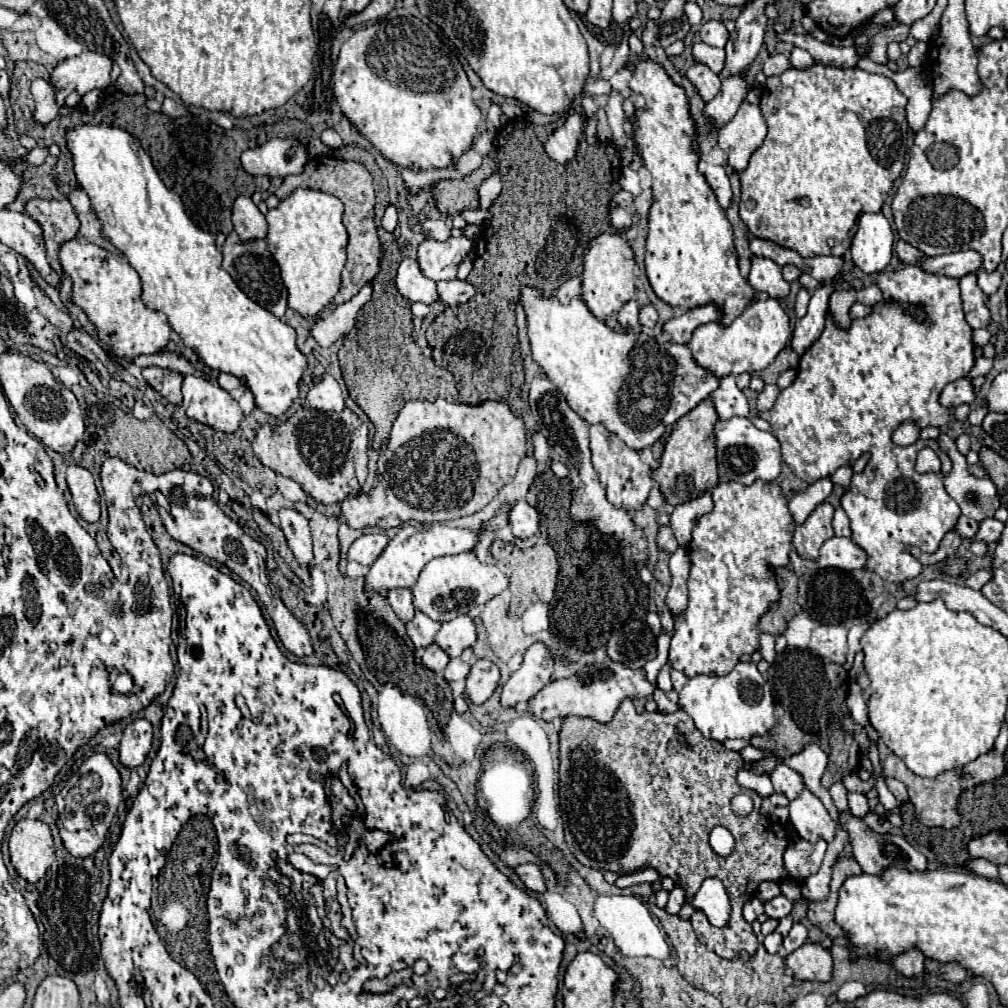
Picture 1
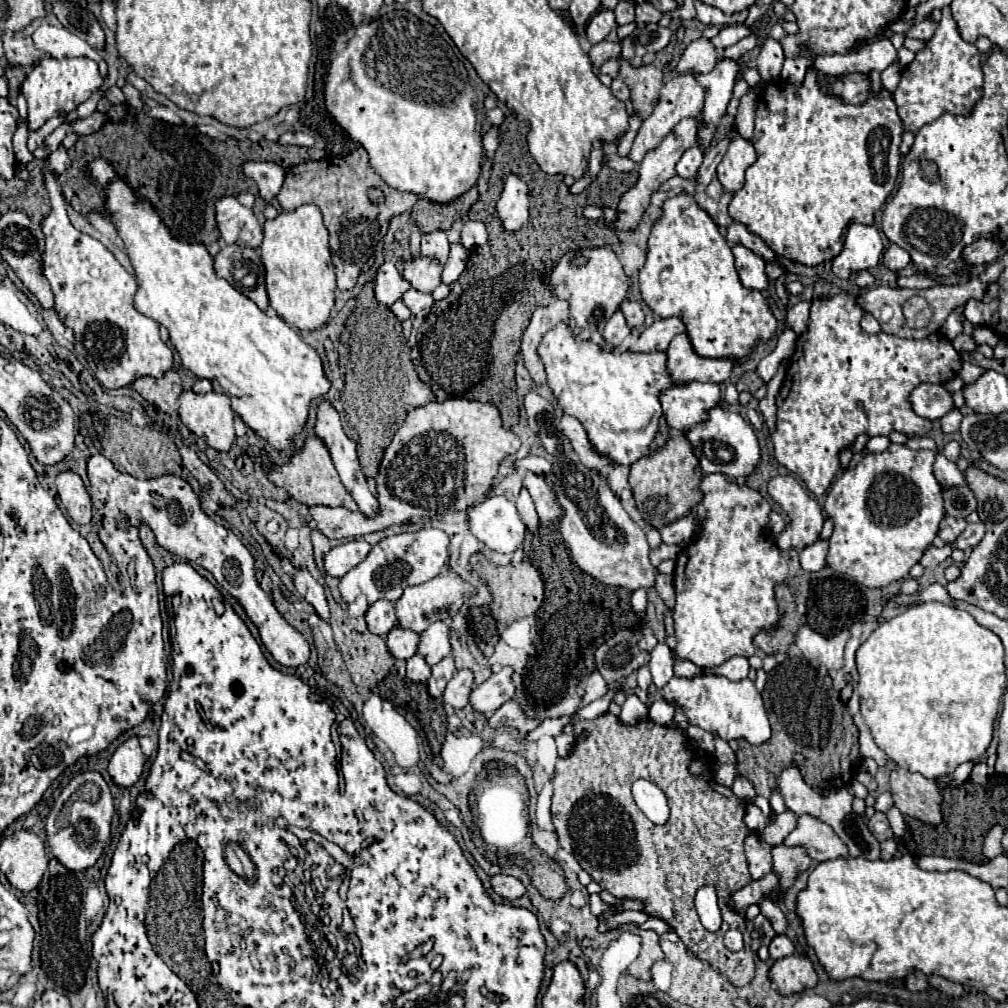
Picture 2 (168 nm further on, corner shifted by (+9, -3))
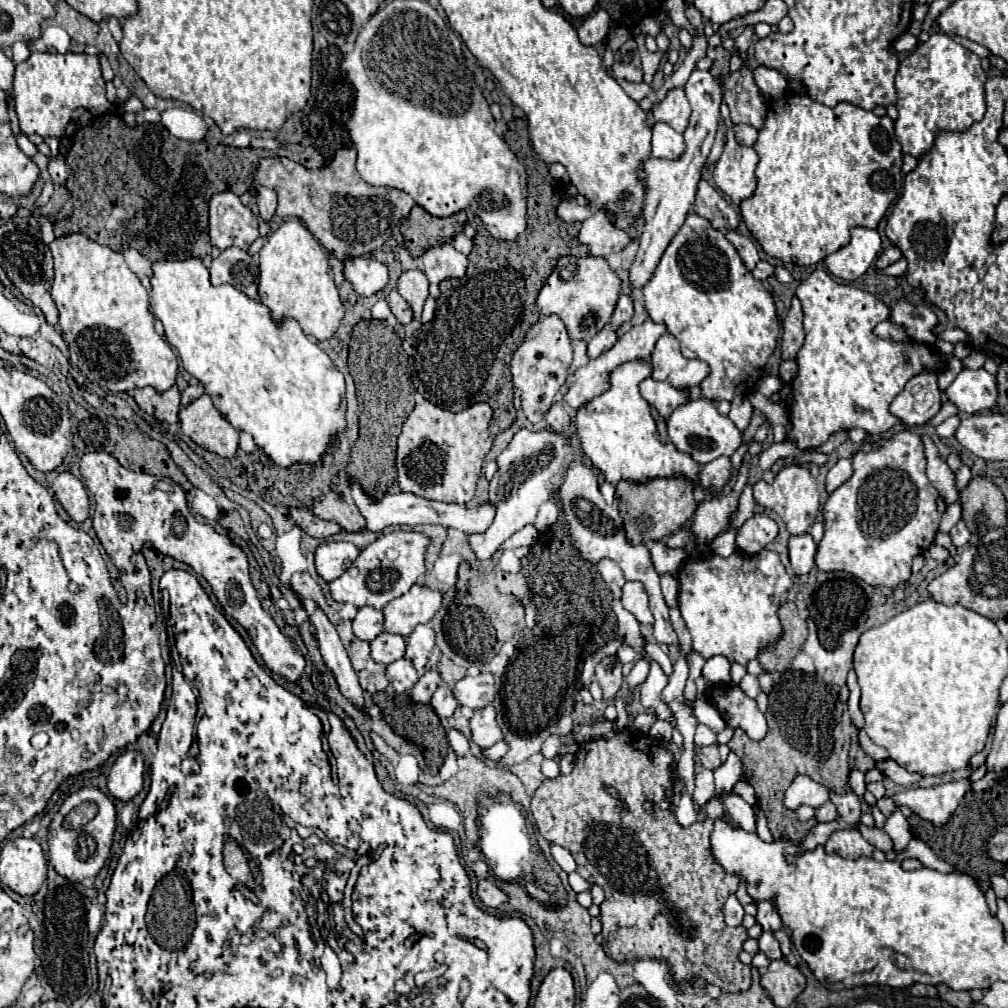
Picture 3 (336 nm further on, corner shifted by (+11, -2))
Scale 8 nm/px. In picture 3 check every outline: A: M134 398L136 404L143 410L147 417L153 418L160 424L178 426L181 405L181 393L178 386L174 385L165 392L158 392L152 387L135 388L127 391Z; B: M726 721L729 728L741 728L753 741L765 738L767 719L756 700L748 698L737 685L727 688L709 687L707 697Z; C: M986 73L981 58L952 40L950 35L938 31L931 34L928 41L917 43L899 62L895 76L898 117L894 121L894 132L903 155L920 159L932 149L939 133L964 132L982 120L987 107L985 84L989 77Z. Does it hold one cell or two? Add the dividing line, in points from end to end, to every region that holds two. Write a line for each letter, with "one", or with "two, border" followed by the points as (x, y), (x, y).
A: one
B: one
C: one

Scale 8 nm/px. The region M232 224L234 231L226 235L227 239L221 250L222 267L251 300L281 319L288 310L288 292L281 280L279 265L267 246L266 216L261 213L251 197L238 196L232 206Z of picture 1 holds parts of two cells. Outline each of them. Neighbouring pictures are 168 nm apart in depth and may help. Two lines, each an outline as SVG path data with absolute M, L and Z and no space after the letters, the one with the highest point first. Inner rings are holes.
M238 196L232 206L233 229L242 242L266 239L268 222L251 197Z
M235 231L226 236L227 239L221 250L222 267L251 300L281 319L285 311L288 310L288 292L281 280L279 265L277 265L277 261L273 259L271 252L269 252L266 239L242 242L238 239L238 234Z

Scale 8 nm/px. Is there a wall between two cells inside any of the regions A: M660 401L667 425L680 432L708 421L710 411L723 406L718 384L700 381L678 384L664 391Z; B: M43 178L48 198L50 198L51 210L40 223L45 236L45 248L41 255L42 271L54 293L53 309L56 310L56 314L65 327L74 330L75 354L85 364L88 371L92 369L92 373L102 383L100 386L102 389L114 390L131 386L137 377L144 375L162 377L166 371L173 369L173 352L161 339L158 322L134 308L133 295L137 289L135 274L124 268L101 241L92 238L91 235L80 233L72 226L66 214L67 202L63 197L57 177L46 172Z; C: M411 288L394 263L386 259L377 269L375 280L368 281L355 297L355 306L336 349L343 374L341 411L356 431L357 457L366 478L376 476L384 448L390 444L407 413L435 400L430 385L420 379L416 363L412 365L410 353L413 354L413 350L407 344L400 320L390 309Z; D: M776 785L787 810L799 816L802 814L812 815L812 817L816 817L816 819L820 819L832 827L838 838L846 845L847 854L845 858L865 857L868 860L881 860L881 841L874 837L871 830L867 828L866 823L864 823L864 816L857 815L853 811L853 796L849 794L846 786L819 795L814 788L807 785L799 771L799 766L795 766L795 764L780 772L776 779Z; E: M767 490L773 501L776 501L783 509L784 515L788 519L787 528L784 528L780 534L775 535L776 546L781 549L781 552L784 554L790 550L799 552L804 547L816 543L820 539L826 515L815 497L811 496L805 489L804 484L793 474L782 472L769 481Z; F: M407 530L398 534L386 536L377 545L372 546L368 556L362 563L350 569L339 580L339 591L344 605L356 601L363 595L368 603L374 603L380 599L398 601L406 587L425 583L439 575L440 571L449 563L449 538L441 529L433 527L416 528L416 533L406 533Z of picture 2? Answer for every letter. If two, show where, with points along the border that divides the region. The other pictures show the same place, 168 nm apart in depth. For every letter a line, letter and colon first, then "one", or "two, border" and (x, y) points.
A: one
B: one
C: two, border (375, 280), (373, 295), (377, 300), (389, 307)
D: one
E: one
F: one

